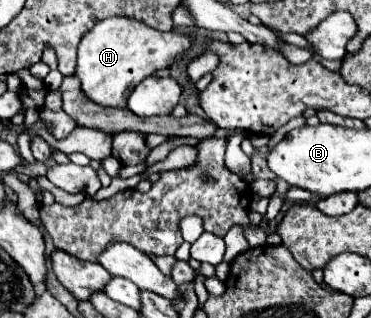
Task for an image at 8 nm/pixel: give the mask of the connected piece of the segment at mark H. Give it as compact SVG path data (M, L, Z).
M110 17L100 21L78 45L76 77L82 81L82 91L94 103L104 107L126 107L126 101L142 79L158 69L170 67L178 57L192 47L188 35L176 31L158 31L132 17Z

